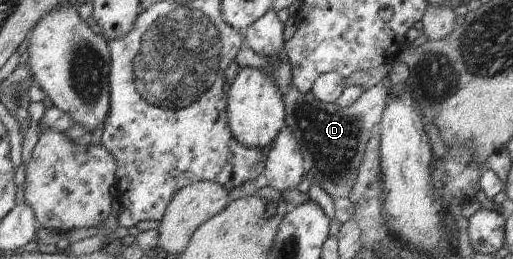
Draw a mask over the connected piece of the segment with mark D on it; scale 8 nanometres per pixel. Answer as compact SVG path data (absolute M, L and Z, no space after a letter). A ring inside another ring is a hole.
M293 83L286 89L283 95L286 126L291 129L292 136L296 139L304 157L307 170L313 175L314 181L332 198L350 196L357 179L357 170L361 167L368 141L372 136L372 129L379 125L382 113L386 110L385 106L389 100L388 93L389 90L381 85L373 86L365 90L351 107L343 109L335 103L326 104L319 101L312 92L301 93Z

